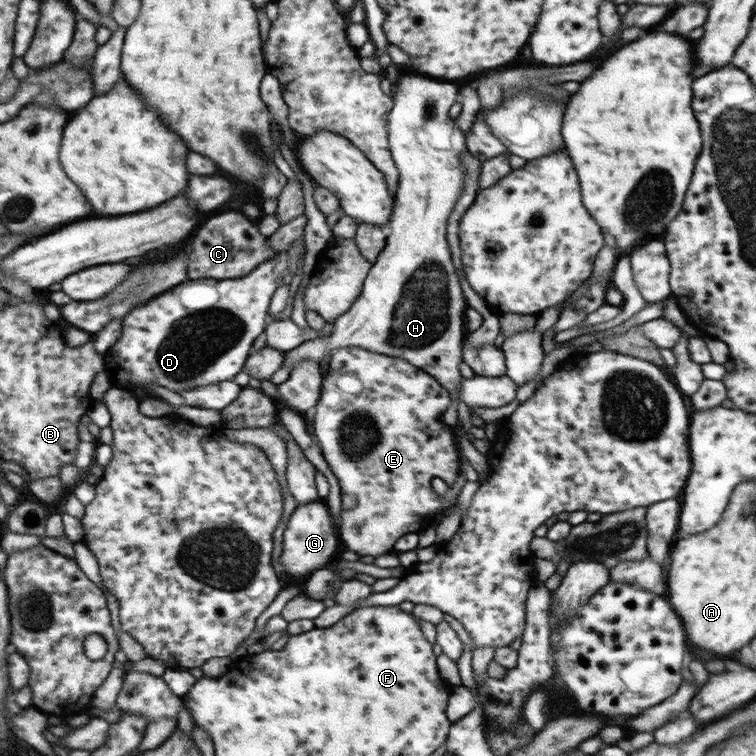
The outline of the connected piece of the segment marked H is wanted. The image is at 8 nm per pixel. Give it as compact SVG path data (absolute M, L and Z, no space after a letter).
M404 74L398 80L398 90L394 92L395 109L388 117L387 130L390 136L392 158L399 168L399 184L395 192L393 213L389 219L390 234L384 249L373 262L363 284L363 292L352 308L338 317L332 332L326 337L302 342L297 348L284 353L284 366L290 373L300 362L314 360L322 362L334 350L345 347L362 347L364 350L404 358L412 366L420 367L433 375L449 392L458 394L462 376L458 366L462 364L462 340L464 340L464 310L466 300L460 290L458 278L450 258L451 248L446 244L446 222L460 202L466 167L462 165L462 154L466 154L466 136L457 126L456 120L448 115L448 110L459 100L458 86L444 90L438 80Z

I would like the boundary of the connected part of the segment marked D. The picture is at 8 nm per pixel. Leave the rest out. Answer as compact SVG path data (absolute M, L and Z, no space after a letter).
M278 253L272 261L268 261L263 265L260 265L256 271L252 272L251 275L242 278L235 279L224 279L218 281L215 278L211 279L194 279L186 281L160 296L156 296L154 300L148 302L148 306L142 306L142 308L136 308L135 312L132 312L124 320L124 334L121 336L121 340L112 348L112 354L106 355L106 362L108 368L105 372L111 379L113 387L128 388L130 386L130 376L136 384L136 386L148 388L148 386L164 386L177 393L186 392L186 390L194 390L194 388L200 388L200 386L214 386L214 384L222 384L226 380L234 380L240 372L246 370L248 359L254 352L254 342L266 333L268 324L270 323L270 306L272 298L275 296L276 290L279 290L281 286L287 283L286 270L288 269L288 253Z

